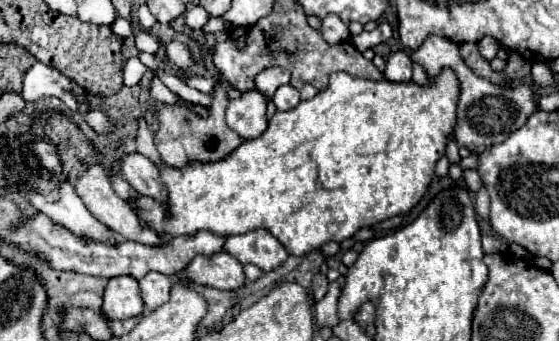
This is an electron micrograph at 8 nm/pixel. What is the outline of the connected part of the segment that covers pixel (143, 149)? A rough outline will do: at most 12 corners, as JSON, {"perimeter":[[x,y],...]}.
{"perimeter":[[142,122],[136,138],[136,150],[146,154],[156,166],[164,160],[154,148],[154,138]]}

